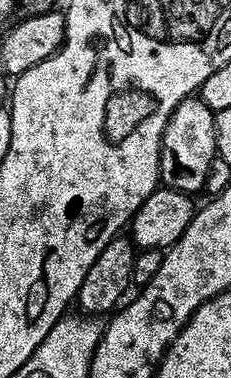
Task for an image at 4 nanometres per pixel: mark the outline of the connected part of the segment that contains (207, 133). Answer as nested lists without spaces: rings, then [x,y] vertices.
[[[189,95],[173,110],[163,131],[163,145],[159,151],[159,179],[162,187],[188,194],[202,193],[210,163],[215,157],[215,113],[205,106],[198,95]]]

